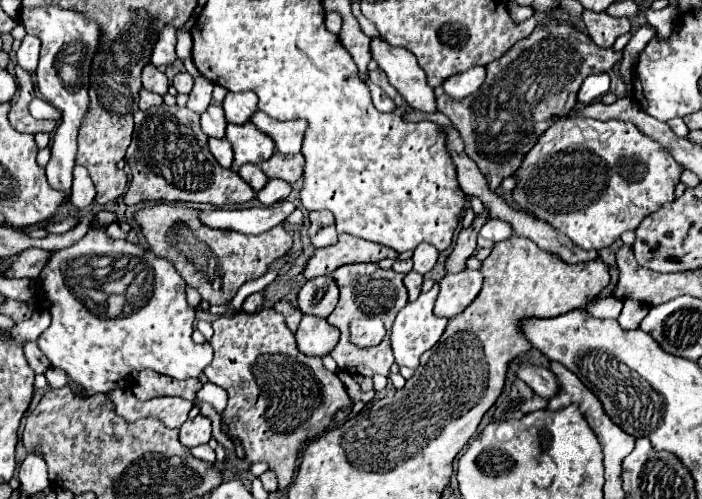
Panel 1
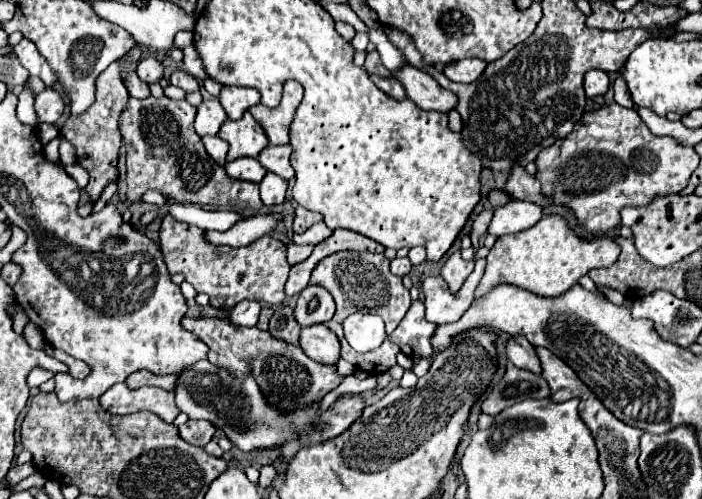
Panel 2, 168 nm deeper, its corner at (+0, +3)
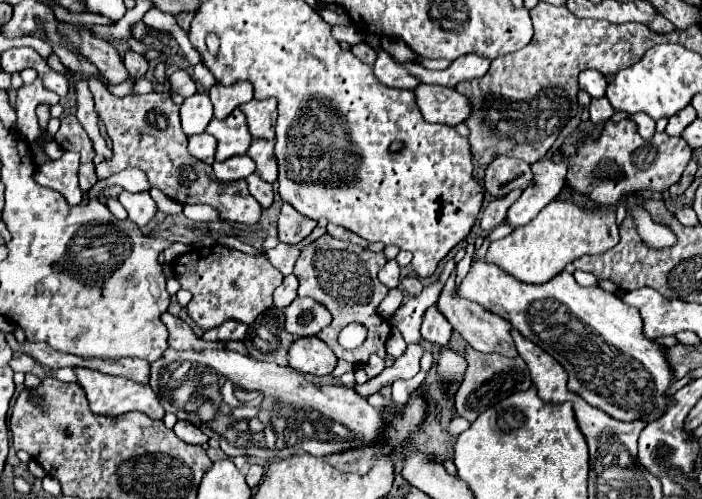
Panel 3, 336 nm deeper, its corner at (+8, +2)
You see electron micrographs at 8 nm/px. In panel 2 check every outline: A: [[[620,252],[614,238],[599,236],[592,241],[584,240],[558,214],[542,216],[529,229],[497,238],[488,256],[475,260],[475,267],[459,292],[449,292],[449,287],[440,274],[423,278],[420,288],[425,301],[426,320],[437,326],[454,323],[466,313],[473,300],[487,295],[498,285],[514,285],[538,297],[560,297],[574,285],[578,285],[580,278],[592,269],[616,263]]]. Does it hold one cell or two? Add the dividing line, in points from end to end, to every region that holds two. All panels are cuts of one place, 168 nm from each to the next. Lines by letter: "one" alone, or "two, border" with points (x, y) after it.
A: two, border (485, 259), (484, 272), (473, 293), (475, 298)

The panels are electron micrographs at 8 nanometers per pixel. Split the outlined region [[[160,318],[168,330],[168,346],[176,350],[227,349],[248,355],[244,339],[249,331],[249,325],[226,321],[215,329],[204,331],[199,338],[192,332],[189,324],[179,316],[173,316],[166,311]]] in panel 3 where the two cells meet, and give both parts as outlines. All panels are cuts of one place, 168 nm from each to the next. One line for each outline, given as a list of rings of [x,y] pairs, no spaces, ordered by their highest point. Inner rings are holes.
[[[166,311],[162,313],[160,318],[168,330],[168,346],[176,350],[227,349],[248,355],[244,341],[206,342],[196,336],[189,324],[186,324],[179,316],[173,316]]]
[[[226,321],[215,329],[204,331],[201,338],[206,342],[244,341],[248,331],[249,325]]]

